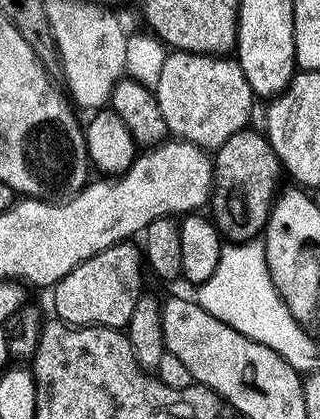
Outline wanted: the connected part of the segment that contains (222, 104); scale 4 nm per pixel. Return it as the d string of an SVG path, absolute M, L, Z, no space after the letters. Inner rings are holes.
M186 50L166 53L155 93L159 112L163 112L163 120L167 120L170 135L174 139L200 146L206 152L216 152L230 136L235 136L235 132L246 129L250 125L249 117L253 114L253 102L255 103L251 84L247 84L243 68L232 57L192 54Z

